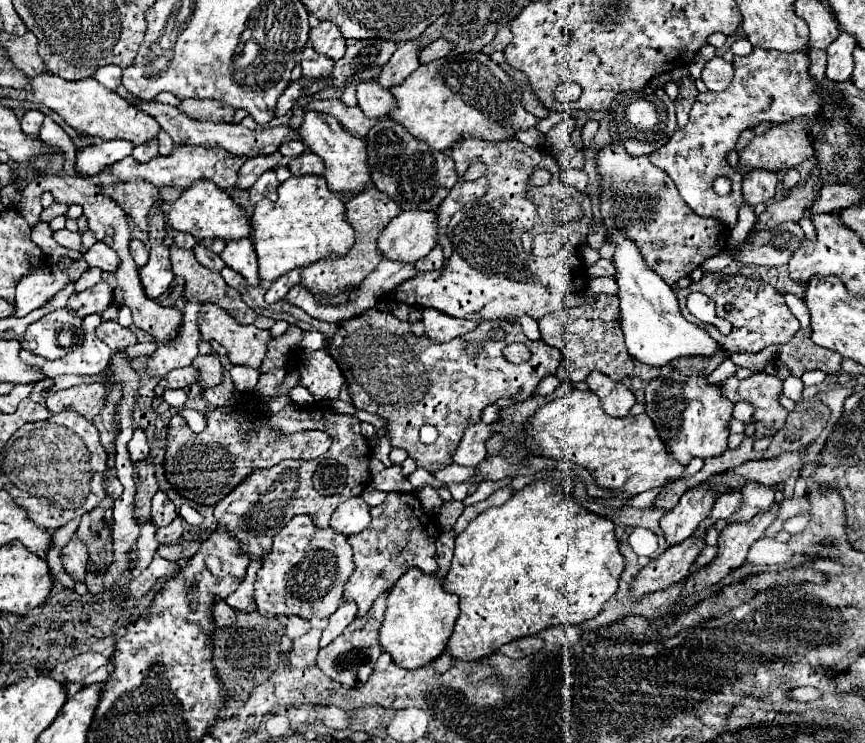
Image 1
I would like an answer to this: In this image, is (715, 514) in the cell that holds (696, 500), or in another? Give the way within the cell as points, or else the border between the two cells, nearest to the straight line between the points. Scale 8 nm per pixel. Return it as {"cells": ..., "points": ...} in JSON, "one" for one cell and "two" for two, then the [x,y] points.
{"cells":"two","points":[[693,536],[696,527],[708,517],[713,504],[716,502],[716,496]]}

